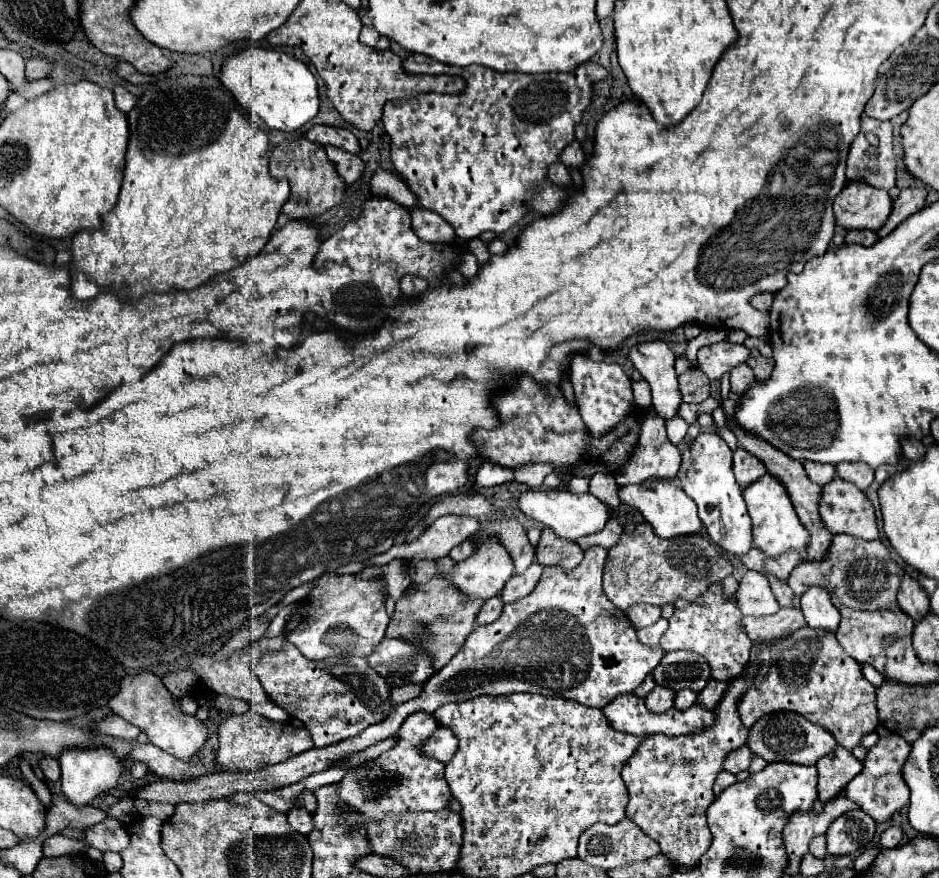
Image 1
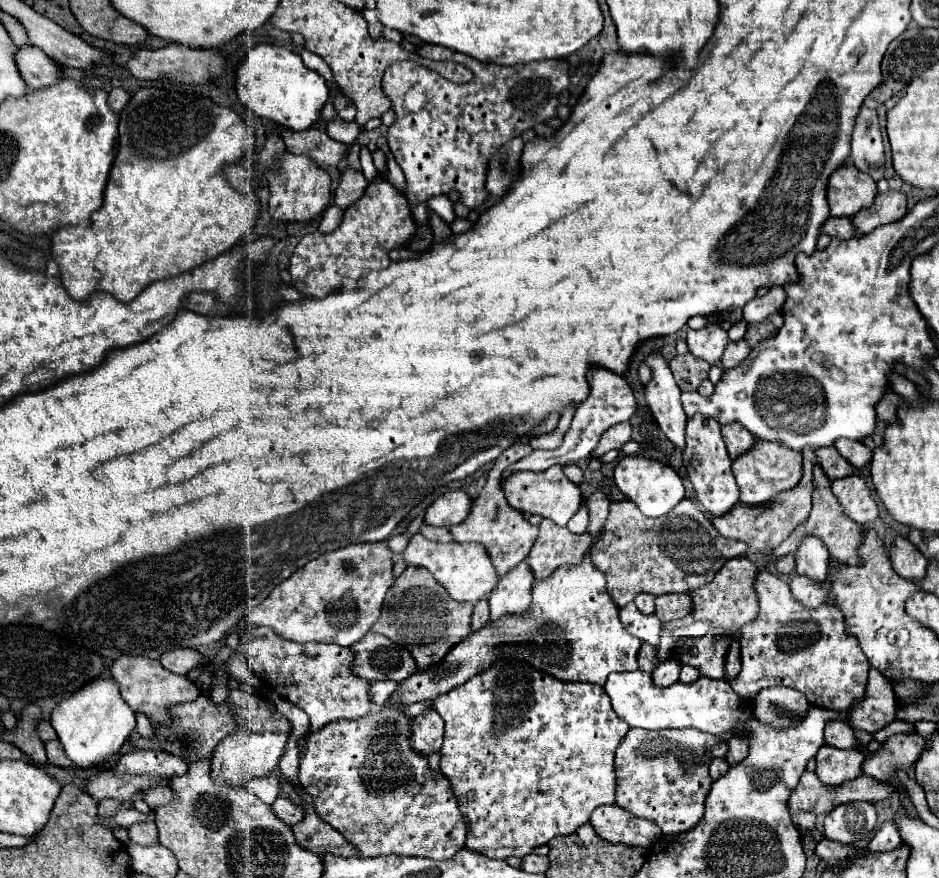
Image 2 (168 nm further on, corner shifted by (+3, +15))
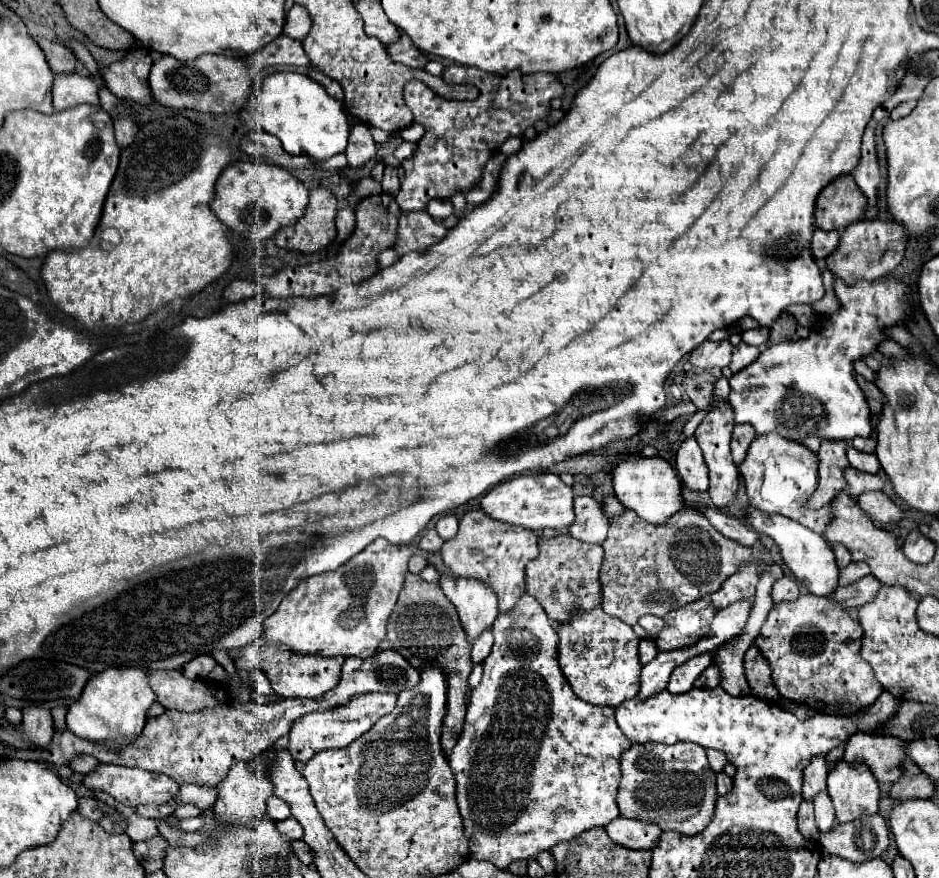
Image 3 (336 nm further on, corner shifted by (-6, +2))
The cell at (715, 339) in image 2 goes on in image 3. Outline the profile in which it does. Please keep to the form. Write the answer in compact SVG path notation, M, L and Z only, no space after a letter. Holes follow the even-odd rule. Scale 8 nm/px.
M729 339L703 341L691 351L689 361L693 367L701 367L701 369L709 369L709 367L723 369L731 361L731 351L733 351L733 345L729 343Z

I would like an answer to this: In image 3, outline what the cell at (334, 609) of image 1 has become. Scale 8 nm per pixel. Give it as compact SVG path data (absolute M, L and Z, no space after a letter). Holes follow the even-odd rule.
M375 539L363 553L335 569L335 573L321 573L299 581L299 585L281 601L279 609L265 621L265 639L283 643L295 653L371 657L387 635L387 621L397 603L403 577L407 575L407 563L413 553L421 553L421 549Z

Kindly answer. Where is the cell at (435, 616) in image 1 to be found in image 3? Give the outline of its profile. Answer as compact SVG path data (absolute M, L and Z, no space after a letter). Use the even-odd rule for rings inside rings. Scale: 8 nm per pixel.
M407 573L403 589L399 593L399 601L395 605L395 611L389 621L387 637L379 645L377 653L393 649L401 653L409 663L415 665L415 669L423 671L427 665L439 665L447 669L449 675L449 711L443 721L443 735L441 735L441 745L445 755L451 755L451 749L455 747L459 733L463 731L463 721L465 721L465 711L467 711L467 677L473 671L471 663L471 643L467 643L467 637L463 637L463 629L459 625L459 617L455 613L455 607L443 591L439 589L437 583L427 583L419 575Z

